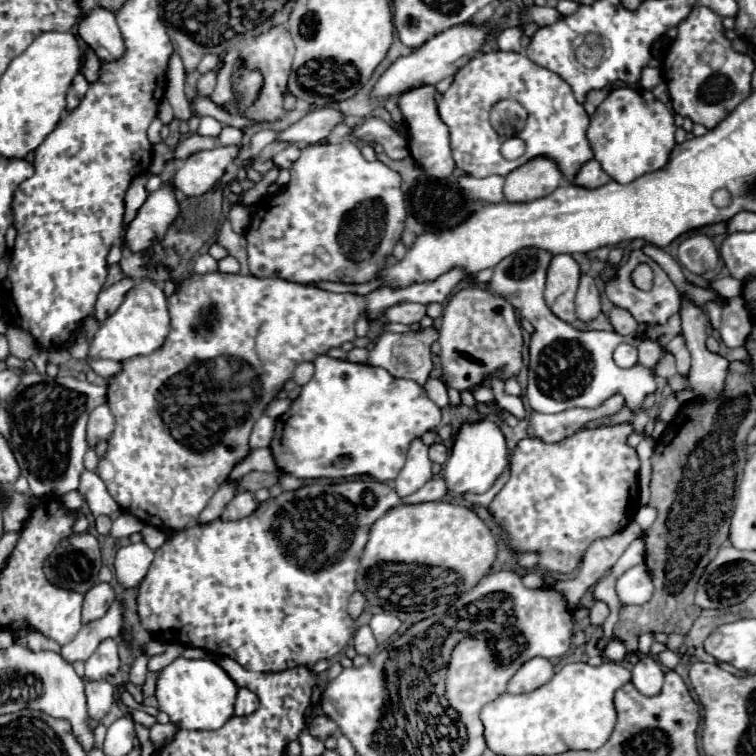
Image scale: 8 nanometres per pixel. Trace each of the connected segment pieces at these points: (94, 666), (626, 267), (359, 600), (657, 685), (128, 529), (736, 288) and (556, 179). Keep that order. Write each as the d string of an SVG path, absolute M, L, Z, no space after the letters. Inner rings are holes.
M104 639L94 651L94 655L86 659L86 677L92 681L100 681L114 675L118 667L120 667L118 645L114 639Z
M632 251L632 253L630 253L630 259L620 265L618 277L606 285L606 297L608 297L614 305L628 309L638 323L642 323L642 321L644 321L644 323L666 323L668 317L674 315L674 313L680 309L680 293L678 293L678 289L674 287L674 283L670 281L670 277L660 269L660 265L658 265L656 261L652 261L648 255L644 255L642 251ZM640 263L646 263L646 265L652 267L654 287L652 287L650 291L640 291L640 289L630 281L632 271L634 271Z
M356 591L356 593L350 597L350 603L348 603L348 613L350 613L350 617L352 617L352 619L358 619L360 613L362 613L362 609L364 609L364 605L366 605L364 595L362 595L360 591Z
M644 657L632 669L632 685L642 695L658 695L664 683L664 671L658 661Z
M122 513L114 523L112 523L112 529L110 529L110 535L120 539L120 537L130 537L132 533L138 533L142 531L144 523L140 519L134 519L134 515L130 513Z
M731 276L710 283L710 287L717 290L722 298L730 299L742 295L742 282Z
M546 157L532 159L506 175L504 197L506 201L534 201L550 195L562 183L562 171Z

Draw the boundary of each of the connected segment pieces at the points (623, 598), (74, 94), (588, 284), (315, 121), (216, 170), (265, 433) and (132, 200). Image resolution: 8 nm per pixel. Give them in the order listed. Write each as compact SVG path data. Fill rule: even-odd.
M636 565L628 569L616 581L616 593L622 605L642 605L648 603L652 597L654 585L646 565Z
M78 73L68 89L68 105L66 105L66 111L74 111L78 107L78 103L82 101L84 93L88 91L88 81L84 79L82 73Z
M582 275L576 293L576 317L582 323L590 323L600 313L600 295L596 281L590 275Z
M316 109L304 115L298 123L286 127L278 133L278 141L296 143L296 145L314 145L326 141L332 127L342 123L344 115L334 109Z
M216 145L208 151L198 151L186 159L176 171L172 183L186 197L204 195L226 171L226 167L240 155L240 145Z
M262 415L258 419L258 423L254 425L252 429L252 435L250 435L250 447L252 449L258 449L258 447L270 447L272 443L272 437L274 437L274 419L268 417L268 415Z
M138 175L132 183L130 183L130 187L128 187L128 191L126 191L126 213L124 213L124 229L128 227L128 223L136 217L136 213L138 213L138 209L142 207L142 203L146 201L146 197L148 197L148 193L146 193L146 187L144 187L144 183L142 181L148 181L148 175Z

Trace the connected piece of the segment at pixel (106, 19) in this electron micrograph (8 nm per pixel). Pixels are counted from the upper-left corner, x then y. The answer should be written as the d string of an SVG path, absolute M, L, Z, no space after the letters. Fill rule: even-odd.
M94 7L80 19L78 35L98 53L102 61L114 61L124 55L124 41L114 13L104 7Z

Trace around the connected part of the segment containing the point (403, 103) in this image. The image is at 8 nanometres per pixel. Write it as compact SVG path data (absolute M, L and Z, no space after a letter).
M426 85L414 91L408 91L404 95L400 95L398 99L406 127L408 127L408 147L410 147L410 155L414 157L414 161L424 169L424 173L428 177L434 179L448 179L454 171L454 159L452 159L452 151L450 151L450 137L448 137L448 127L446 123L442 123L440 115L438 115L438 105L436 105L436 89Z

